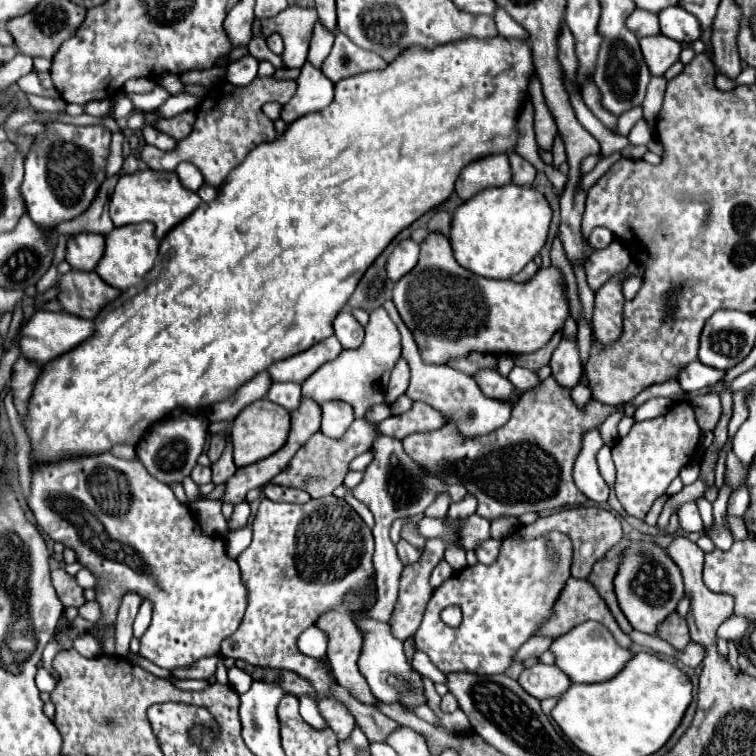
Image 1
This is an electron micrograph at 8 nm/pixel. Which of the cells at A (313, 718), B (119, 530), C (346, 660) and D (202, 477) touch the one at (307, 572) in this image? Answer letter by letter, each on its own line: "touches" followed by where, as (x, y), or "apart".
A: touches (322, 714)
B: touches (246, 604)
C: touches (329, 609)
D: apart

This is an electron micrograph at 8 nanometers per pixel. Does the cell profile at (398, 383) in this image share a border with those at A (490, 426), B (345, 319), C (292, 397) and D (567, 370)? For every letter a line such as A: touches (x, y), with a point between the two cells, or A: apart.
A: touches (409, 372)
B: apart
C: apart
D: apart

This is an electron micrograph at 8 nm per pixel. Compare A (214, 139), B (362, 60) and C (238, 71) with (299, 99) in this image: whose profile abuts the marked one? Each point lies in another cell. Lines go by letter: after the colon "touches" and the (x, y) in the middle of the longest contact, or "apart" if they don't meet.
A: touches (293, 93)
B: touches (326, 75)
C: apart

